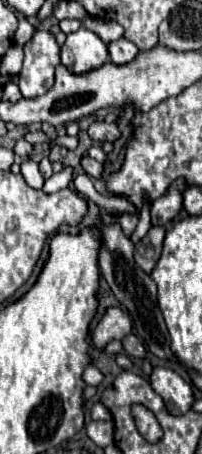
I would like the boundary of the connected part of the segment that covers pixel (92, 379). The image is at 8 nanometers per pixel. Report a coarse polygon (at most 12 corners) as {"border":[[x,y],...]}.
{"border":[[95,365],[85,369],[87,385],[99,385],[105,379]]}

